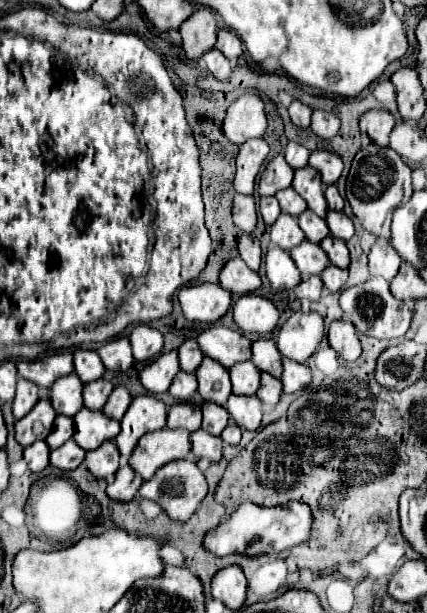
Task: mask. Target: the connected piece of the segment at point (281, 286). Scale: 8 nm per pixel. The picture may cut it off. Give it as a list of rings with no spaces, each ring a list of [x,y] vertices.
[[[270,247],[266,253],[266,277],[274,291],[294,289],[300,283],[300,271],[294,267],[290,255],[280,247]]]

